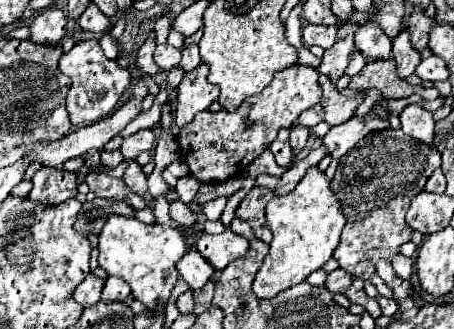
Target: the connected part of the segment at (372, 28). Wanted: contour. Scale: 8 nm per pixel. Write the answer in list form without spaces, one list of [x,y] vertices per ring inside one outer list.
[[[365,22],[355,32],[355,46],[367,60],[391,58],[391,38],[375,22]]]

